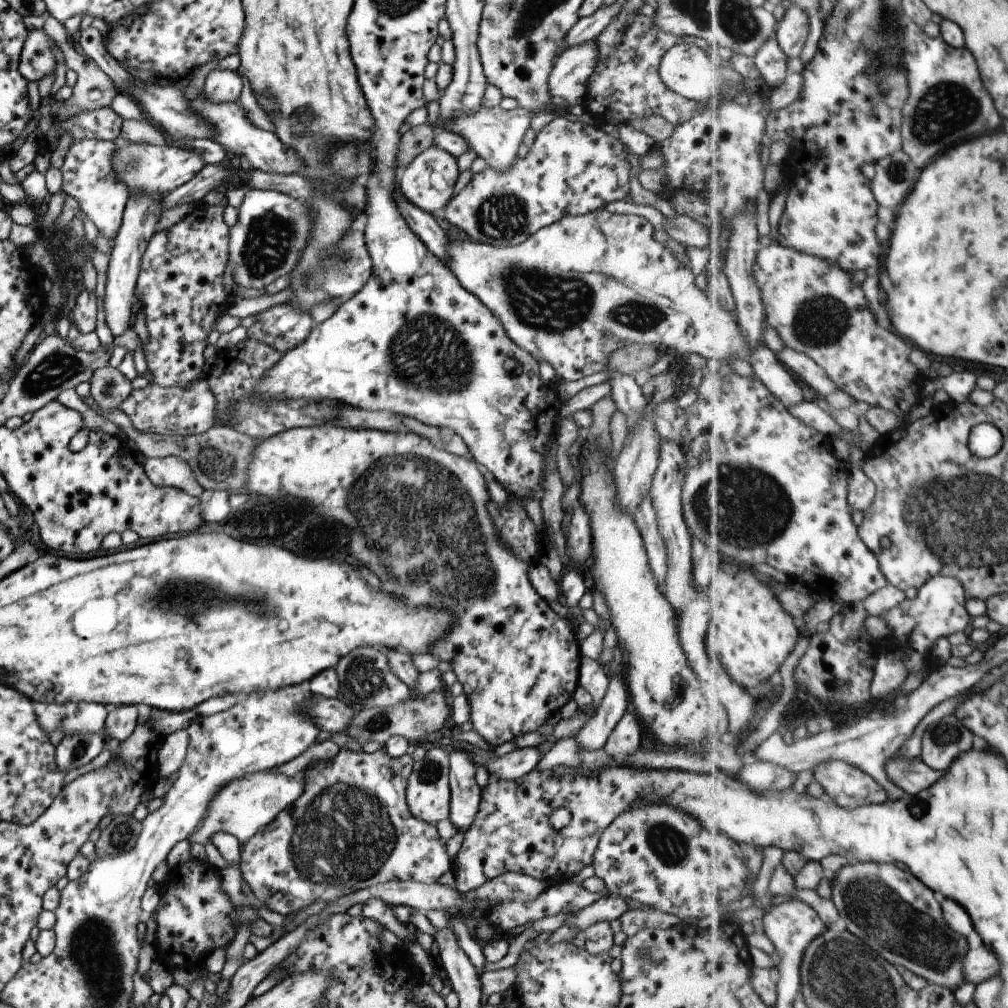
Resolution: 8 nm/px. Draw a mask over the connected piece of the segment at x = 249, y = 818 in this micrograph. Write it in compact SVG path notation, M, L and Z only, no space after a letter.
M265 772L247 774L241 778L233 778L229 784L211 798L209 808L205 812L199 827L187 838L189 843L207 844L212 834L226 832L234 836L239 843L244 842L265 824L269 824L275 815L288 807L303 790L300 775L295 777L285 776L279 772Z

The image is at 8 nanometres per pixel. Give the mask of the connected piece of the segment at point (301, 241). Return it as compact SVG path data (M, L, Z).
M245 188L237 211L237 222L229 228L227 260L231 264L231 278L240 288L263 290L275 278L293 270L301 250L309 238L309 210L301 198L291 198L277 190Z

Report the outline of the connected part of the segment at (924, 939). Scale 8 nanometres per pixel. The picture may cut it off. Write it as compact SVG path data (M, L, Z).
M861 862L843 866L834 876L832 902L835 904L846 929L872 946L885 960L897 966L904 966L911 972L925 977L929 983L956 990L965 984L965 956L971 948L947 922L941 904L935 898L934 890L911 874L901 870L895 863Z

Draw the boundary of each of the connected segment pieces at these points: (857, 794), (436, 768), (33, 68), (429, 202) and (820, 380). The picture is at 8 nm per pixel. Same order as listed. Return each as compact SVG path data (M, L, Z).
M836 761L823 762L813 769L814 780L819 781L826 790L827 794L839 806L854 809L865 805L876 805L888 801L887 790L875 778L865 771L859 770L856 766L848 762Z
M441 746L426 747L421 760L412 764L412 770L407 778L405 806L407 806L409 814L421 822L435 825L439 820L448 817L450 790L448 785L449 758L447 755L448 750Z
M43 28L27 30L27 38L18 60L19 74L29 82L53 75L56 61L52 50L56 47L55 42L43 32Z
M432 144L421 154L415 156L411 162L408 162L405 168L398 171L396 183L401 196L409 204L421 208L423 212L434 215L436 210L441 210L452 197L451 194L453 194L453 186L458 173L456 158Z
M784 347L781 352L776 352L777 358L791 370L795 372L801 380L804 380L809 387L813 388L815 392L826 397L830 394L835 394L837 390L841 390L837 386L837 382L825 372L822 366L819 366L808 354L791 350L791 348Z

